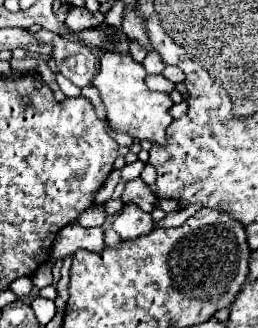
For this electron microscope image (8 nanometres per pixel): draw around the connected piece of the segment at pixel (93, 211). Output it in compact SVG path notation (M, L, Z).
M106 201L93 205L80 214L76 221L84 227L102 227L104 221L106 221L106 217L108 217L106 211L104 211L104 207L106 207Z

